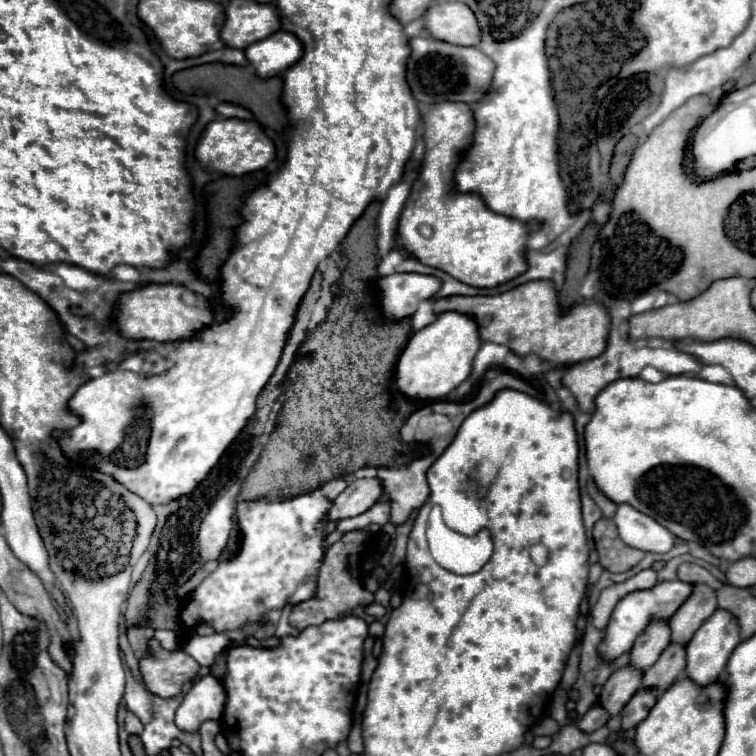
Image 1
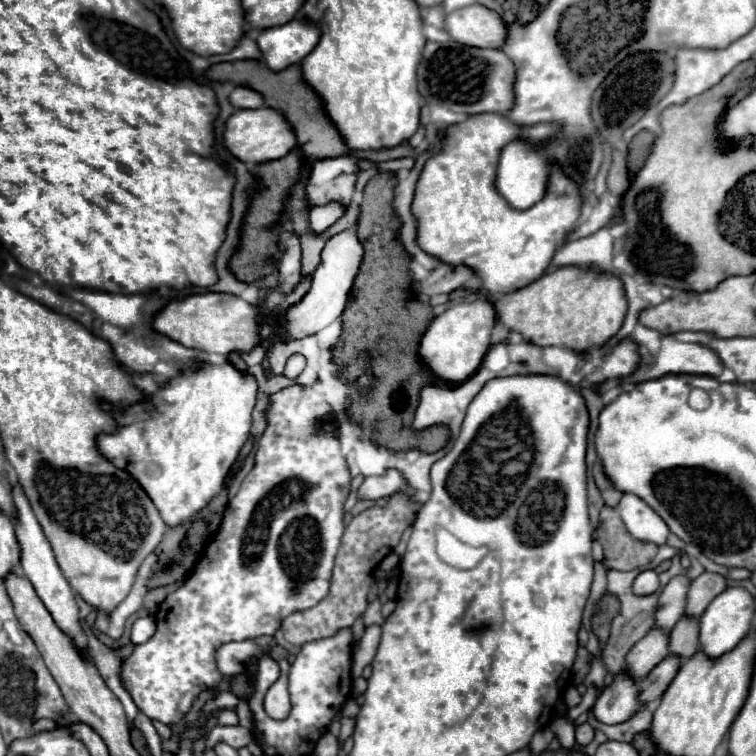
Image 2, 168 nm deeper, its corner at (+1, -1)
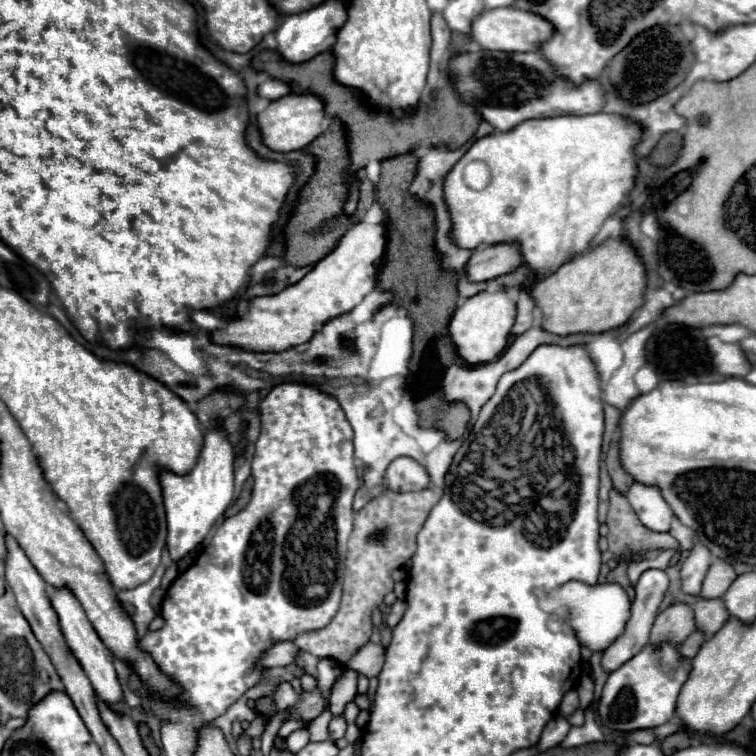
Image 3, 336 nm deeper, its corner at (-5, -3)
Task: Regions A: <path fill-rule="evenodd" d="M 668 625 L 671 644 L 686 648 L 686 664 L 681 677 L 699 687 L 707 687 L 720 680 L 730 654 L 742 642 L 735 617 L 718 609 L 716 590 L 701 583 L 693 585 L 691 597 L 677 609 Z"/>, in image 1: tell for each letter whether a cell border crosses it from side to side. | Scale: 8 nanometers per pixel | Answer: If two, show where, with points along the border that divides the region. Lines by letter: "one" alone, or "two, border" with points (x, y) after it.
A: two, border (717, 608), (692, 635), (685, 645), (686, 647)

